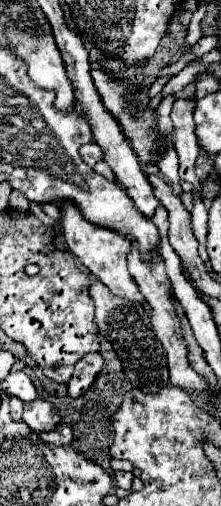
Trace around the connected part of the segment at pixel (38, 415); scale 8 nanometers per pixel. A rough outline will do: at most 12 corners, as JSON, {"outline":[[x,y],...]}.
{"outline":[[24,403],[22,421],[32,431],[50,431],[60,423],[52,403]]}

